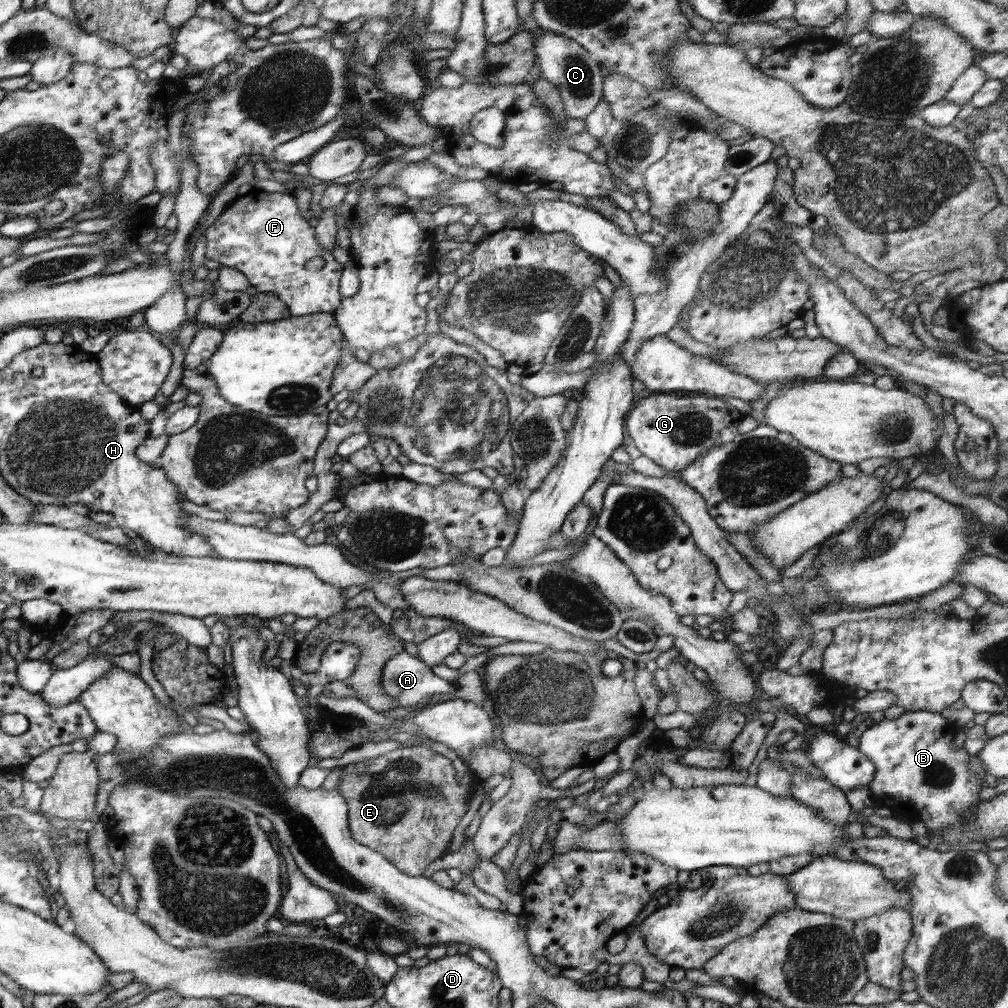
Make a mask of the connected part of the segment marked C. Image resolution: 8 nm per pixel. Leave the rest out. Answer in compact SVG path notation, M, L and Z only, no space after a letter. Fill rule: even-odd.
M546 29L536 34L536 41L533 42L536 66L540 67L543 78L558 88L566 118L586 120L603 97L602 66L583 46L567 36Z

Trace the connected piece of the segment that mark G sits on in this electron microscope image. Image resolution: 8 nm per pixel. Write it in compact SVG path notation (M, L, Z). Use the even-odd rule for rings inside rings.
M653 392L648 397L640 399L635 408L625 418L626 432L634 440L633 444L640 452L662 466L664 470L680 471L690 466L697 458L704 456L710 449L732 442L738 436L738 424L746 414L733 407L720 396L700 395L699 397L684 397L679 392Z

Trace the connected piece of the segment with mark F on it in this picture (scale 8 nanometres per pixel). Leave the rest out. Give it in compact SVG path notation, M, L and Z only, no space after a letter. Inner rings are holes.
M253 188L247 195L240 195L206 228L205 238L206 259L239 270L258 292L274 293L286 303L291 316L333 313L342 302L339 280L343 265L318 244L314 228L296 205L295 195ZM314 256L326 261L320 272L305 267Z

